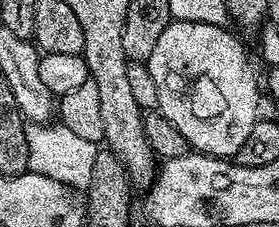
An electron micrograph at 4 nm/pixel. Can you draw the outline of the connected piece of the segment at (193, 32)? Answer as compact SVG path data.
M171 20L170 25L164 27L164 32L160 34L160 39L156 39L156 48L152 50L152 55L144 64L146 70L152 75L152 80L156 82L157 112L162 113L164 119L168 119L168 123L172 123L176 127L176 131L180 131L180 135L186 140L187 146L199 153L208 153L212 157L234 159L237 158L240 147L244 145L244 139L248 139L248 135L252 135L252 127L260 119L260 113L258 113L258 89L260 93L260 81L259 78L258 81L254 78L254 69L250 66L250 57L246 54L245 47L228 30L229 28L213 25L212 23Z

